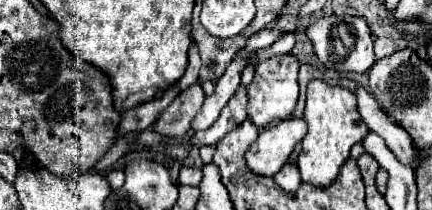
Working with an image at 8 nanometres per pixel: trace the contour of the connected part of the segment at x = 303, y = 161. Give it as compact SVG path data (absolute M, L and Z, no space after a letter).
M312 81L308 85L304 119L308 123L308 133L302 139L302 153L298 157L302 181L318 187L328 187L338 177L342 165L350 159L350 147L360 143L370 133L370 129L358 115L356 95L348 89L342 89L338 85L334 87L324 81Z

